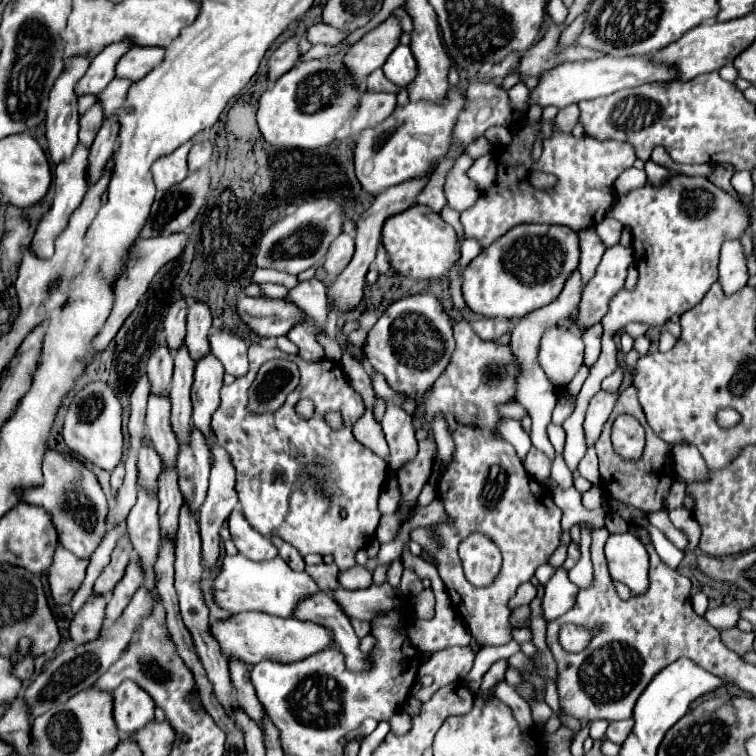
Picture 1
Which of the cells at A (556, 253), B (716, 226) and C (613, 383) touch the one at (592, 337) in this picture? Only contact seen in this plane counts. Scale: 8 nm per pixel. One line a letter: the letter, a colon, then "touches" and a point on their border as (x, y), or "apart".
A: apart
B: touches (601, 344)
C: apart

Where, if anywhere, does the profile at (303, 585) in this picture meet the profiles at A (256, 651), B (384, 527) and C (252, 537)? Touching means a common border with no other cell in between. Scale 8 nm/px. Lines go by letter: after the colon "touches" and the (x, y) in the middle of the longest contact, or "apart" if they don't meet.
A: touches (264, 613)
B: apart
C: touches (255, 560)

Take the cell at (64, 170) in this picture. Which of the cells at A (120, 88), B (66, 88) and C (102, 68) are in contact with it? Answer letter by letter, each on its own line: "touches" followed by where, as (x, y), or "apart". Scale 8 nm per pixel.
A: apart
B: touches (70, 156)
C: apart

